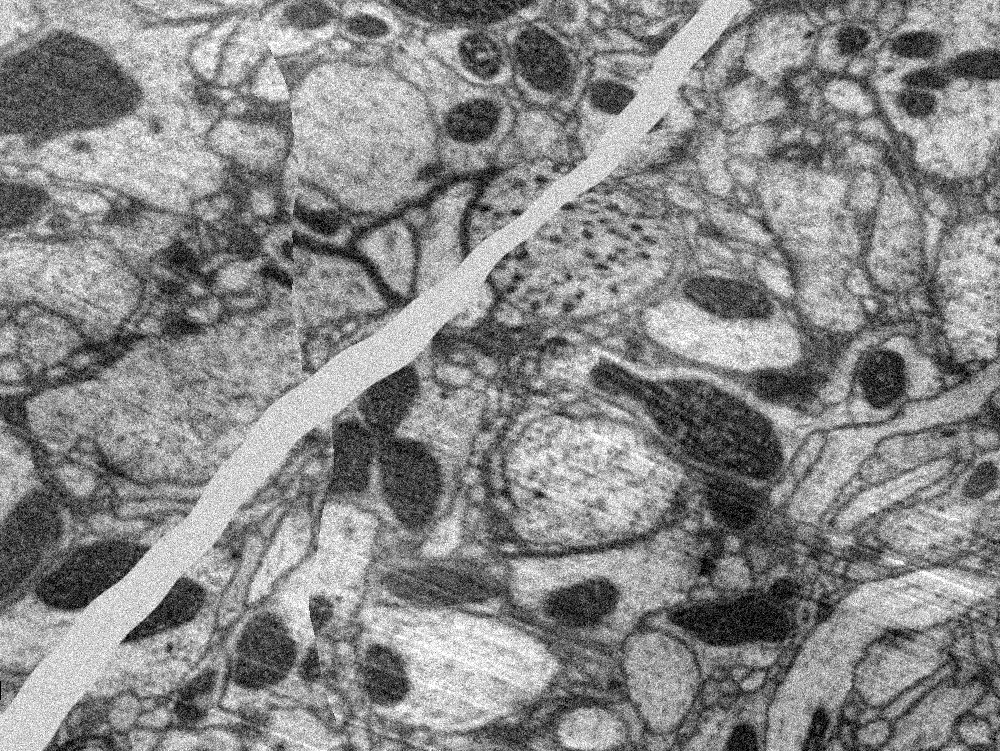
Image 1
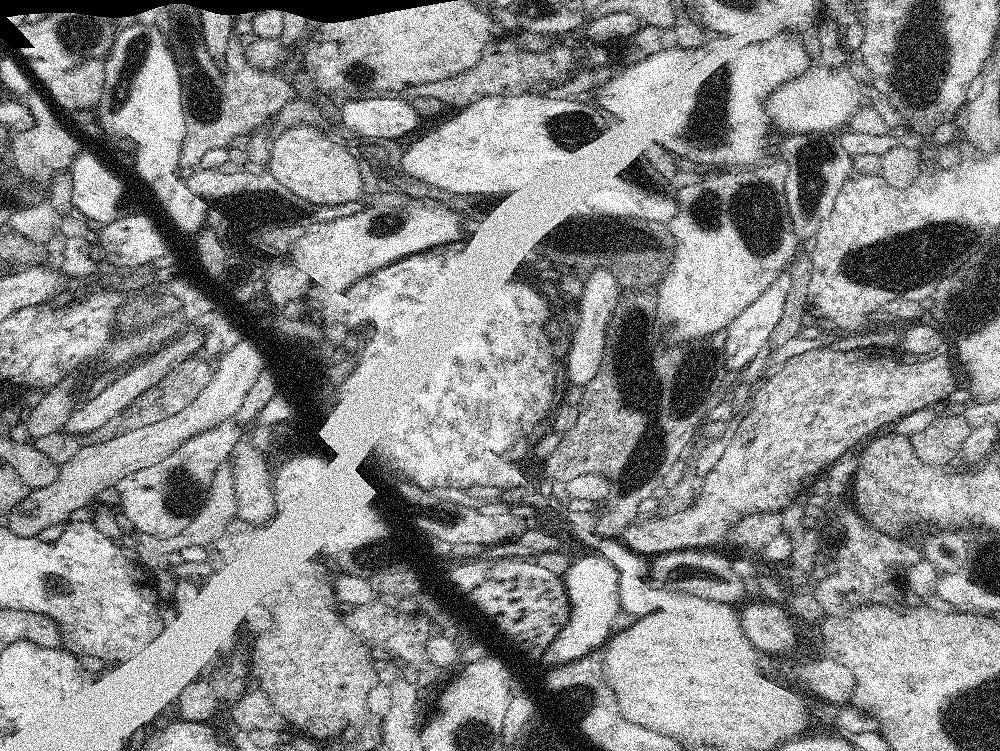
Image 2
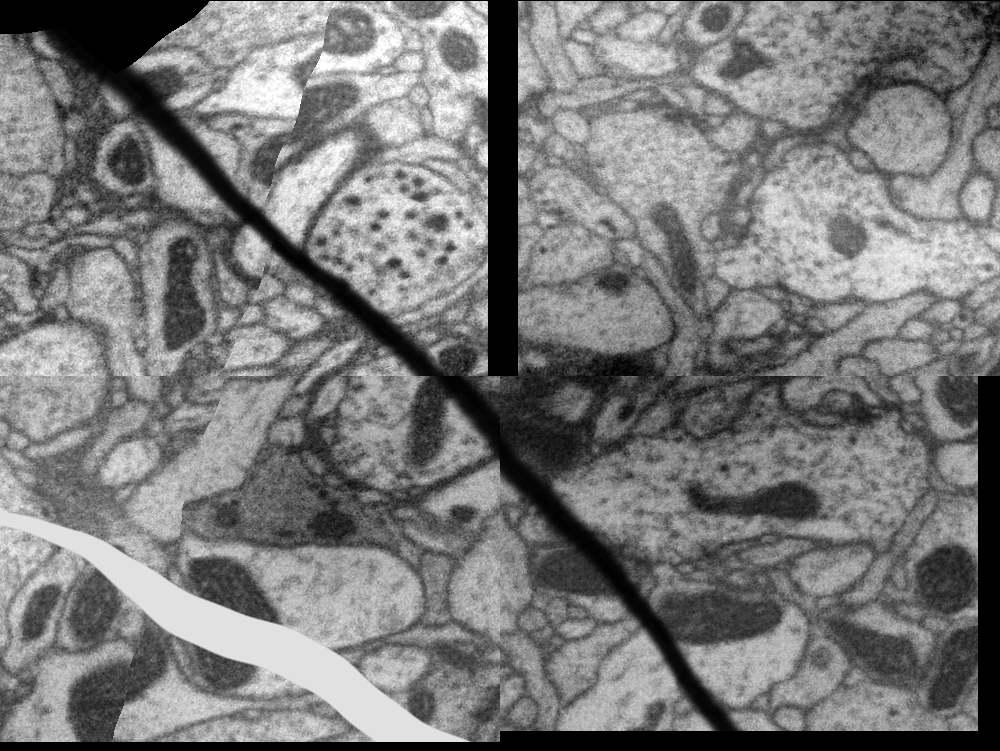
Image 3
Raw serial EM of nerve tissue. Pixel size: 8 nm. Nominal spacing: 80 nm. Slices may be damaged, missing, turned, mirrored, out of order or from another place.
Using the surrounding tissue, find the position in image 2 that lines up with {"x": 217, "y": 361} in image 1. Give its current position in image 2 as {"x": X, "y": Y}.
{"x": 777, "y": 459}

